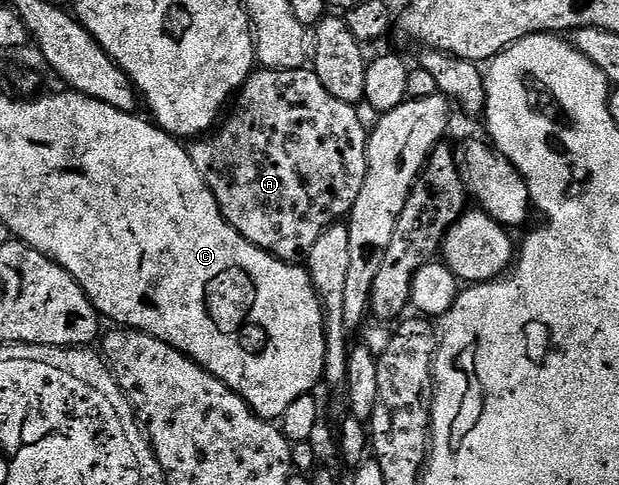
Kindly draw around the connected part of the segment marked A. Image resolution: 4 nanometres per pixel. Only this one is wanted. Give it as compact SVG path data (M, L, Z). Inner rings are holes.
M262 68L251 74L250 79L238 91L233 99L232 109L225 115L226 123L224 123L224 118L213 136L202 136L189 143L190 159L192 164L196 164L196 172L200 172L200 176L204 176L204 184L208 184L212 196L216 196L216 204L220 208L224 220L228 220L228 224L232 224L232 228L236 228L236 232L240 232L240 236L244 236L252 245L259 246L261 250L266 250L272 257L278 258L282 262L298 264L305 259L308 252L312 252L312 244L316 244L316 240L320 240L320 232L324 232L328 227L349 215L352 204L356 204L356 196L360 196L360 188L364 188L368 126L362 123L358 109L357 105L344 100L336 100L336 96L332 96L332 92L328 92L328 88L324 88L324 84L320 84L313 69L268 70Z

